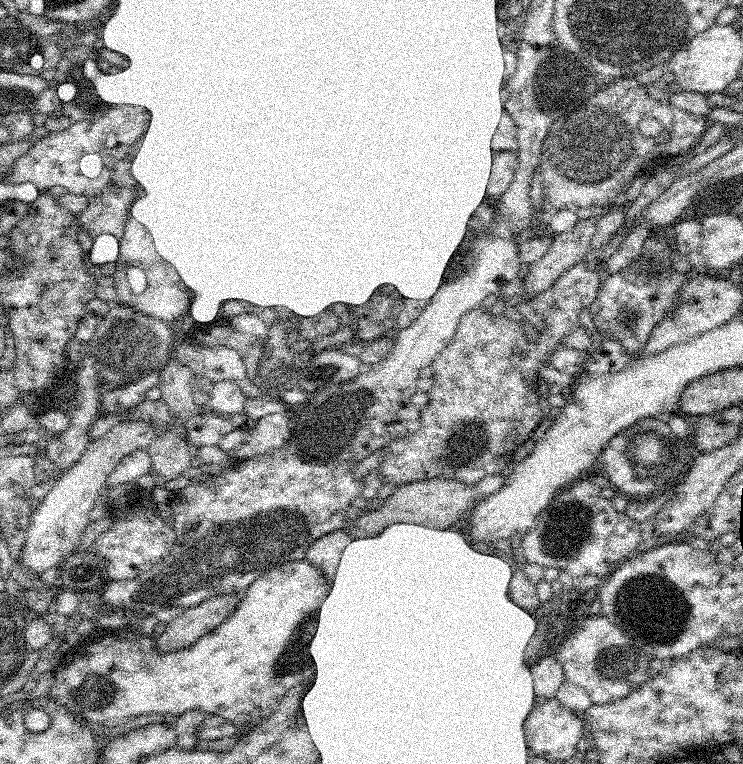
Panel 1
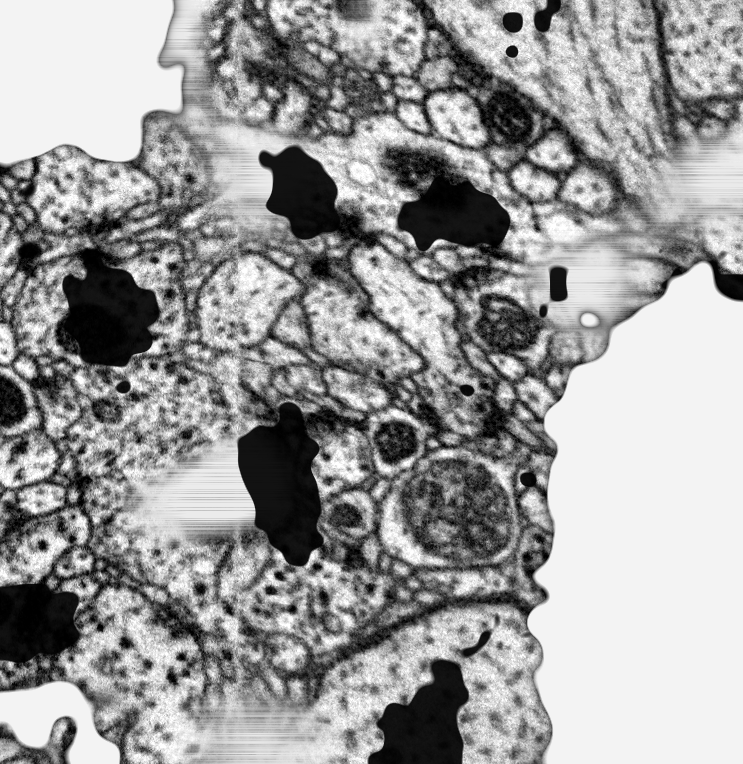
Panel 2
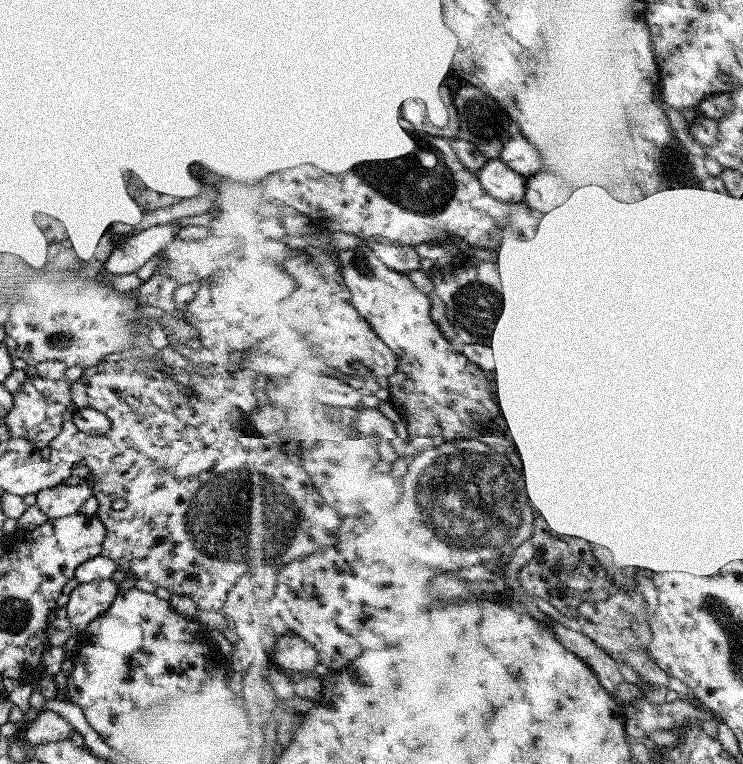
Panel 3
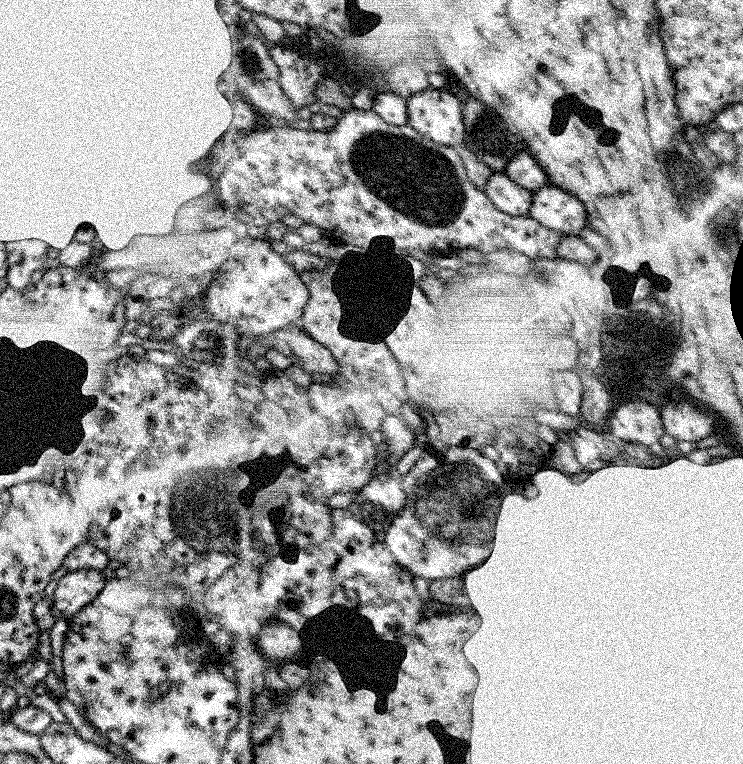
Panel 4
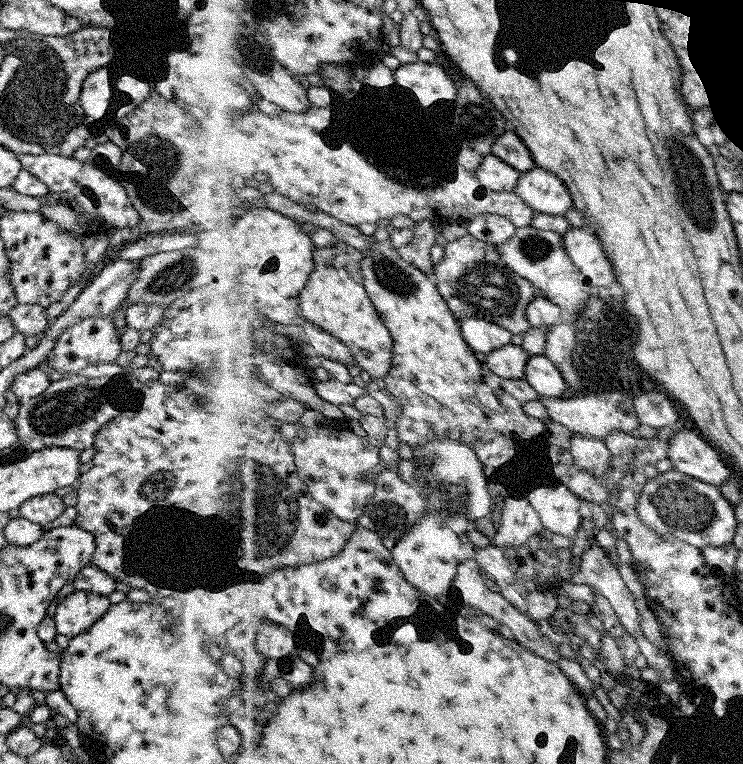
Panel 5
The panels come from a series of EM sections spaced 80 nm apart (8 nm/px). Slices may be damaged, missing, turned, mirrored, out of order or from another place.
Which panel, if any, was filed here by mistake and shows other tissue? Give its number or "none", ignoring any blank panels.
1

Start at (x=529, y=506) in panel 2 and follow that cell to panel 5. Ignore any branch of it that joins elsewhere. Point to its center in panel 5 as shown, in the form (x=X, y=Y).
(x=560, y=509)

